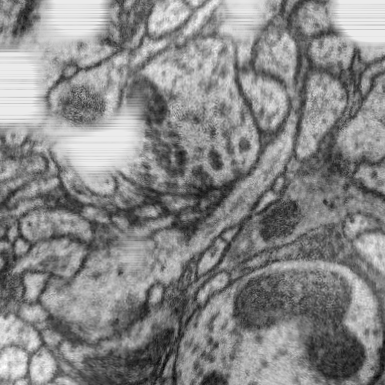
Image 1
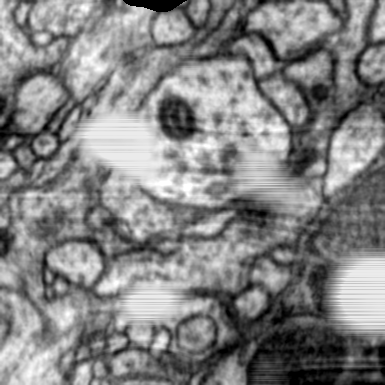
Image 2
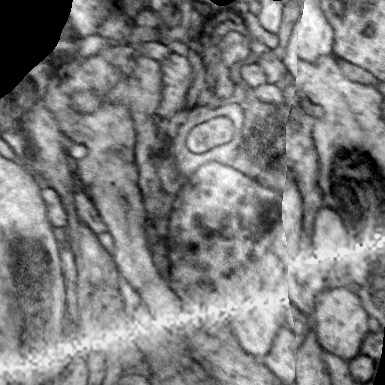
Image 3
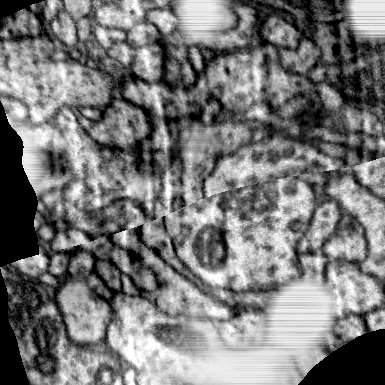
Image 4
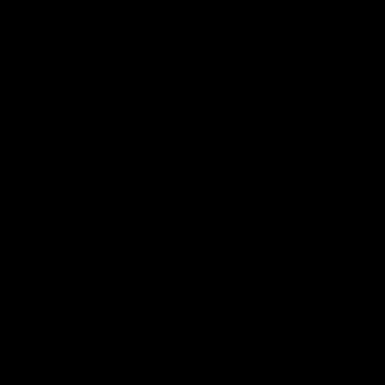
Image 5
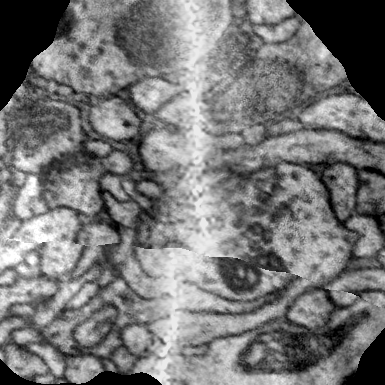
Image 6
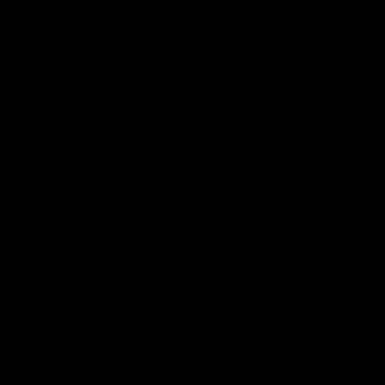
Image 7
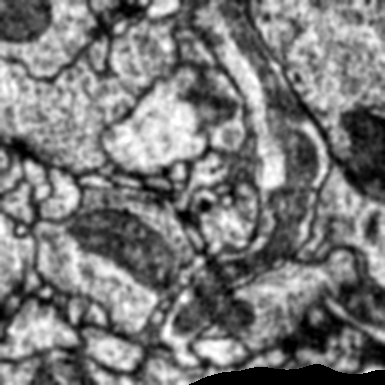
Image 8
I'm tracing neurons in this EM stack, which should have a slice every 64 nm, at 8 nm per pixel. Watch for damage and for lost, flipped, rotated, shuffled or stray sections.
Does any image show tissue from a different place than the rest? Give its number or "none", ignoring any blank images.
8

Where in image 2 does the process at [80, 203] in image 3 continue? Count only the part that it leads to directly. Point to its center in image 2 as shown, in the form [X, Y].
[267, 272]

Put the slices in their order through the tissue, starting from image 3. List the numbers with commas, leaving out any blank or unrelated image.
3, 1, 6, 4, 2

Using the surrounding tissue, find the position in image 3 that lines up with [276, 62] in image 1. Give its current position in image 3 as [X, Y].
[282, 353]

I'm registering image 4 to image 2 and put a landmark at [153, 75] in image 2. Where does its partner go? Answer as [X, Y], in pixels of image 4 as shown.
[203, 292]

